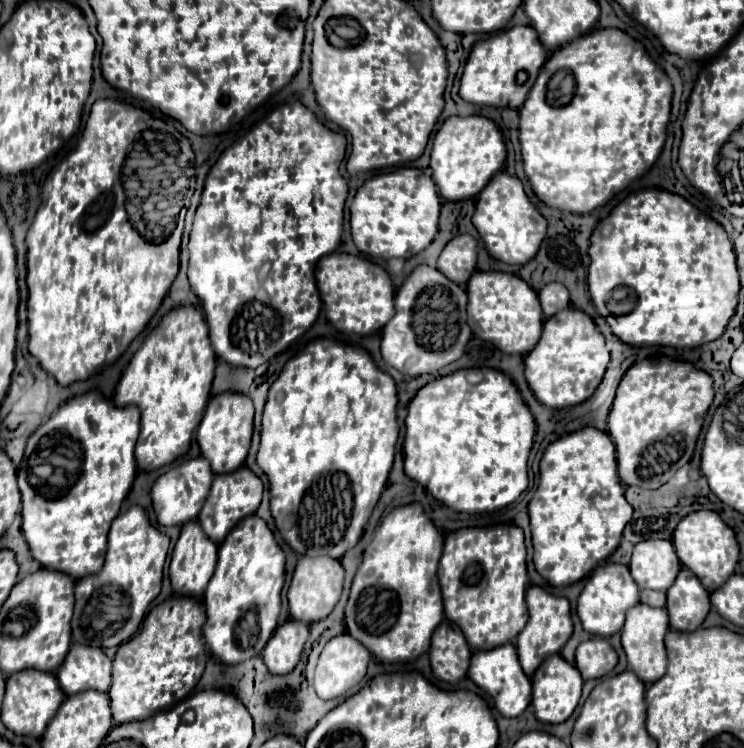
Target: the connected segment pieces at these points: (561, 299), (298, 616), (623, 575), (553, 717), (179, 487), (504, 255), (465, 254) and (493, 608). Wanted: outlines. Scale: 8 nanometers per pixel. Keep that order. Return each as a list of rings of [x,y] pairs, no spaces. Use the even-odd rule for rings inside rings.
[[[560,282],[546,284],[538,292],[538,298],[540,298],[540,304],[542,304],[542,310],[544,310],[546,318],[550,318],[556,312],[560,312],[560,310],[564,310],[564,308],[570,306],[570,294],[568,294],[566,286],[560,284]]]
[[[300,556],[290,588],[288,588],[288,606],[290,606],[290,616],[294,620],[312,624],[316,620],[326,618],[336,602],[340,600],[342,594],[342,582],[344,582],[344,568],[338,560],[330,556]]]
[[[602,564],[592,574],[588,584],[584,586],[580,598],[578,598],[578,618],[582,622],[582,628],[596,636],[612,636],[622,630],[626,612],[638,602],[638,586],[632,580],[628,566],[624,564]]]
[[[552,654],[544,658],[540,668],[532,676],[532,706],[534,714],[540,722],[550,722],[550,724],[560,724],[570,718],[574,708],[578,706],[580,694],[582,694],[582,676],[580,672],[568,664],[560,654]]]
[[[202,456],[186,460],[178,466],[170,468],[168,472],[164,472],[152,484],[152,490],[150,490],[152,506],[154,506],[154,512],[156,512],[158,524],[162,524],[162,526],[182,526],[188,520],[196,520],[196,516],[198,516],[198,512],[200,512],[200,508],[202,508],[202,504],[208,496],[210,484],[212,484],[212,470],[210,470],[208,460],[202,458]]]
[[[498,172],[480,192],[472,224],[480,232],[488,252],[506,264],[526,264],[546,236],[546,218],[528,200],[522,182],[508,172]]]
[[[460,234],[452,238],[438,258],[438,268],[452,282],[464,286],[472,272],[476,270],[476,240],[470,234]]]
[[[500,524],[494,528],[460,528],[444,540],[444,552],[438,566],[438,578],[444,598],[444,614],[460,626],[470,648],[484,650],[514,642],[528,622],[524,592],[528,586],[526,546],[522,528]]]

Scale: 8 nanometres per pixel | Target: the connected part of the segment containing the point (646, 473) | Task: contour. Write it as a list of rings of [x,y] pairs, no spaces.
[[[648,358],[634,362],[624,374],[616,400],[608,416],[608,434],[616,446],[618,476],[626,486],[640,488],[660,488],[668,482],[676,470],[690,462],[698,434],[704,424],[704,416],[714,400],[714,380],[708,372],[698,370],[690,362],[670,360],[670,358]]]

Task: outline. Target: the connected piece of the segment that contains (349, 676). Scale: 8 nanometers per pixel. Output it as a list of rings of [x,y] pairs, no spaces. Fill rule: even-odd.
[[[334,636],[322,650],[314,688],[322,700],[332,700],[354,688],[364,676],[370,652],[352,636]]]

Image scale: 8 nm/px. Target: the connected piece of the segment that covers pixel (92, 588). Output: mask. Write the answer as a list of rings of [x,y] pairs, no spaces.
[[[140,506],[118,514],[108,534],[104,568],[76,582],[76,606],[72,618],[72,642],[110,648],[130,640],[140,628],[150,602],[160,594],[162,570],[170,538],[156,530]]]

